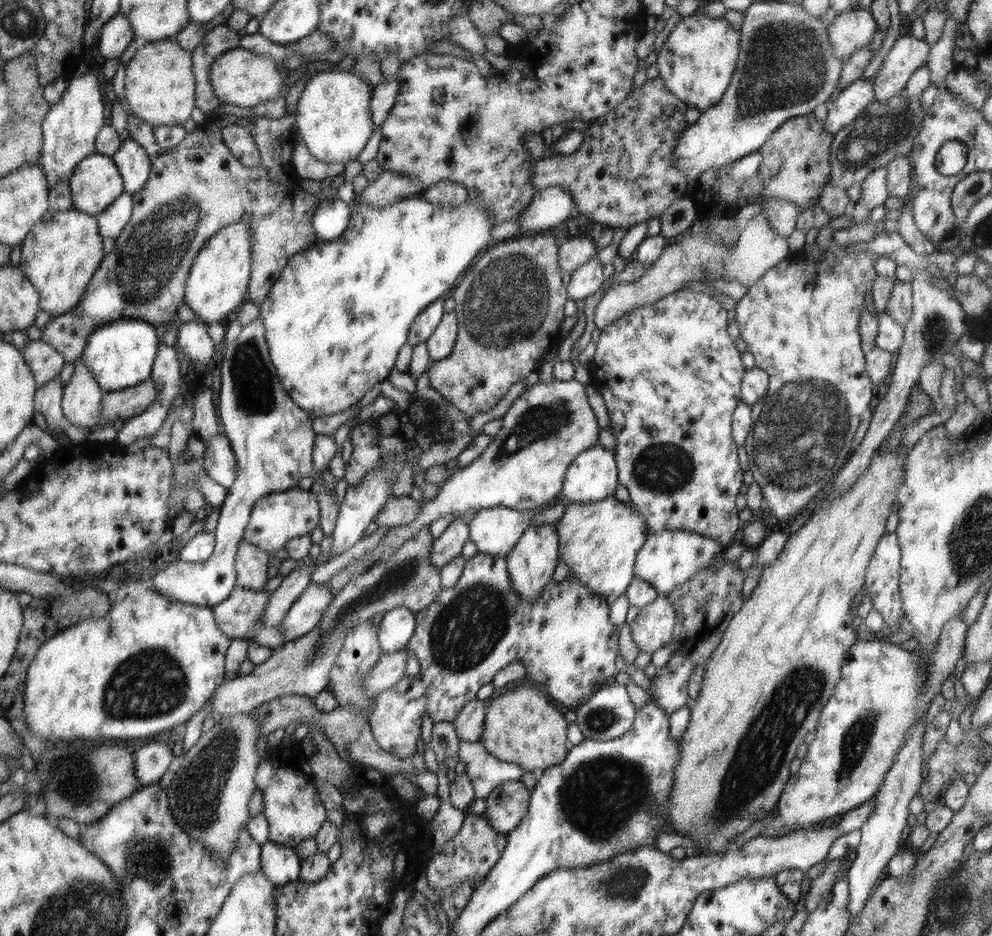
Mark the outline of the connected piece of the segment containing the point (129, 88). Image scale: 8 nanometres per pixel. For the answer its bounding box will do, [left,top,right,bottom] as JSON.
[124,38,194,126]

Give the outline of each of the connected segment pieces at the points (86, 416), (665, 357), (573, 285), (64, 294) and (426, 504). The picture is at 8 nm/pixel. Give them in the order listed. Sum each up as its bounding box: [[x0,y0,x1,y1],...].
[[61,356,105,429],[590,286,748,548],[568,254,605,301],[19,208,104,317],[327,379,602,594]]

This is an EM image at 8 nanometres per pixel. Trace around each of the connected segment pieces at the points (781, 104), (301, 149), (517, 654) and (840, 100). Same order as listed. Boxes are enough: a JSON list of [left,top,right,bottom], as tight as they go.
[[673,2,844,183],[292,139,345,181],[367,553,619,758],[823,78,875,135]]

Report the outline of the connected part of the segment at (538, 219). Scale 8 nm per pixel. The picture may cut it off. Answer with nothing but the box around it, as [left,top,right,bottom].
[517,186,576,238]

